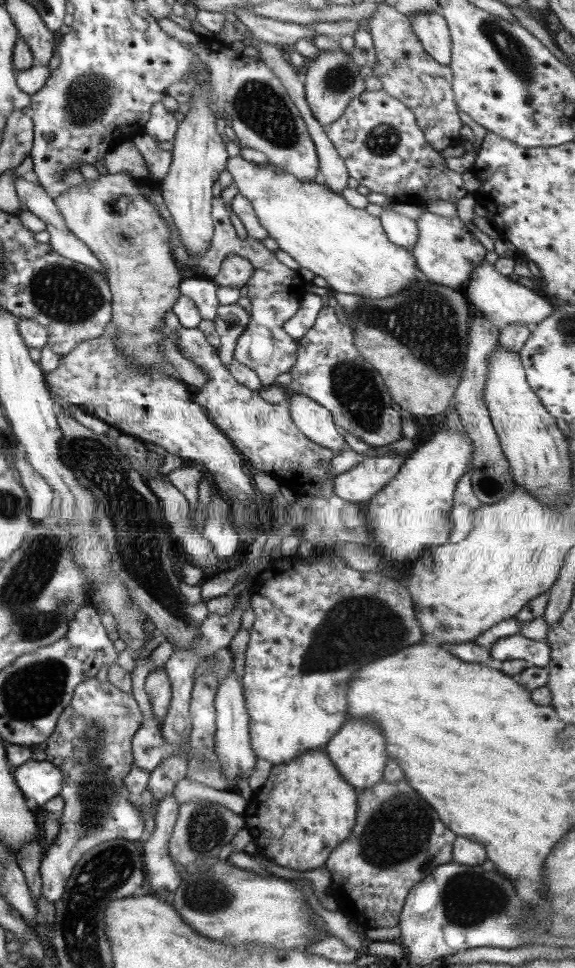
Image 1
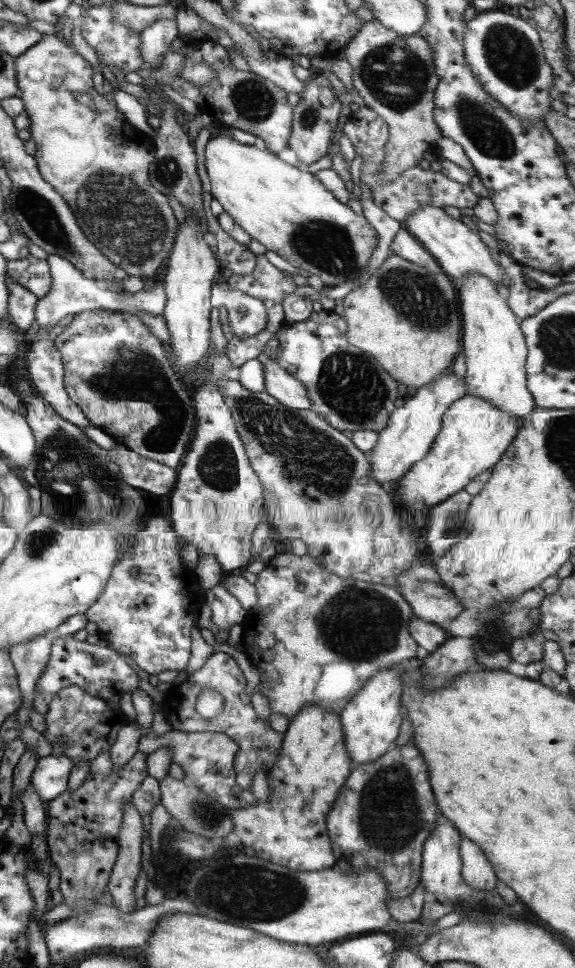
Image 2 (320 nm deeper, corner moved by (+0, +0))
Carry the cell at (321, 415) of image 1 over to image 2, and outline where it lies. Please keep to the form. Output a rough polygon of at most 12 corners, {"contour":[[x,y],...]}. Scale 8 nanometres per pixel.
{"contour":[[264,352],[265,391],[291,409],[312,409],[306,387]]}

